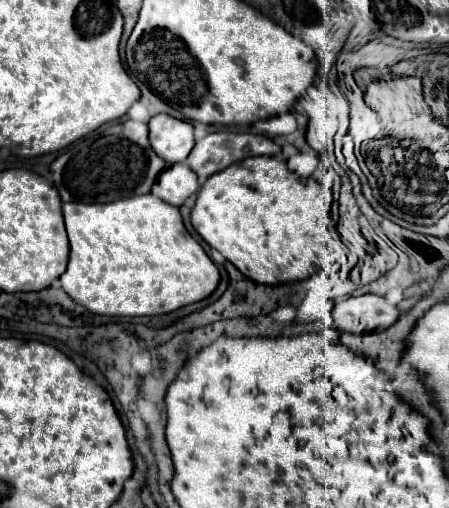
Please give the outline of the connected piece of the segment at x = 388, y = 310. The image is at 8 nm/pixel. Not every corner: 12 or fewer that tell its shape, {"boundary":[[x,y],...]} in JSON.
{"boundary":[[379,295],[335,305],[333,327],[383,331],[401,311]]}

